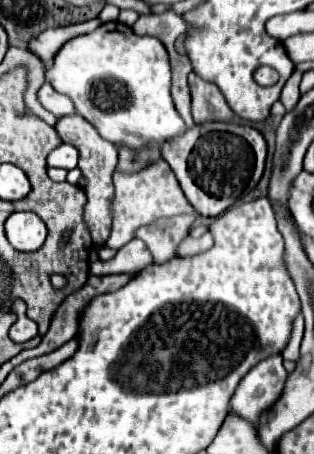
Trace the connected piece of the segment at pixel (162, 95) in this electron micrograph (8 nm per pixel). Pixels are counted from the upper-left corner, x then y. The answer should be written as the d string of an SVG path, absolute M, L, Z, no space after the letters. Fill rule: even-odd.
M120 21L102 23L102 27L98 27L96 31L70 39L62 47L62 51L54 57L54 63L48 69L46 79L58 93L72 97L74 105L78 109L78 115L82 115L86 121L90 121L98 129L98 133L114 145L120 143L130 149L140 149L140 147L148 145L150 141L154 141L154 143L158 143L158 147L162 147L166 141L186 133L186 123L176 113L172 93L170 93L172 71L170 71L166 47L156 37L136 35L128 25L124 25ZM176 123L182 123L182 129L176 129Z

